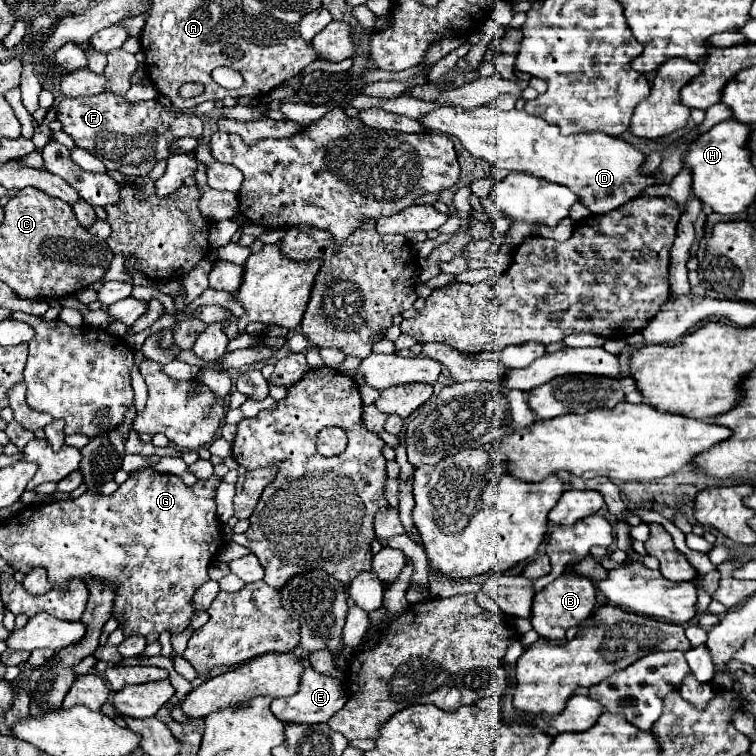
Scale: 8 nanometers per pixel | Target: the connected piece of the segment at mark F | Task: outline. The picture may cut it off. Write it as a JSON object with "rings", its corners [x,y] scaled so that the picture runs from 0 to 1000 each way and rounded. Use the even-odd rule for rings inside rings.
{"rings":[[[147,123],[83,128],[75,139],[75,157],[83,163],[83,173],[99,184],[102,194],[131,208],[144,226],[179,234],[194,234],[208,213],[224,210],[224,194],[231,184],[266,181],[269,176],[269,160],[255,149],[218,144],[205,131],[171,136]]]}

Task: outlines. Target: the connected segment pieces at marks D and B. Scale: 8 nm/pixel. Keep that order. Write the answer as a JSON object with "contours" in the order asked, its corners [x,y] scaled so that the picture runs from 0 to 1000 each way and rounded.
{"contours":[[[[644,139],[620,147],[610,142],[583,142],[565,149],[557,160],[567,173],[602,179],[626,208],[642,210],[660,224],[700,229],[753,247],[763,255],[766,269],[771,269],[784,284],[806,282],[848,258],[851,250],[872,245],[866,231],[848,226],[856,208],[821,181],[800,176],[766,176],[745,181],[737,165],[726,165],[697,147],[663,147]]],[[[750,753],[742,763],[737,763],[731,771],[718,776],[708,792],[702,806],[702,824],[705,832],[721,843],[721,845],[747,845],[747,835],[758,827],[769,827],[787,806],[790,800],[790,779],[784,779],[784,769],[774,761],[761,758],[758,753]]]]}

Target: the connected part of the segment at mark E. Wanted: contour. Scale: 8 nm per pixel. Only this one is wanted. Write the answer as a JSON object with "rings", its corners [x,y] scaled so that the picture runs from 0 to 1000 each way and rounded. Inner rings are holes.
{"rings":[[[406,880],[401,885],[401,893],[398,893],[396,917],[388,919],[388,922],[364,925],[358,930],[358,940],[361,940],[361,946],[366,951],[380,954],[380,956],[406,956],[406,959],[427,956],[427,954],[433,956],[448,938],[454,938],[459,925],[462,925],[462,914],[459,914],[459,906],[454,901],[433,896],[433,893],[425,893],[411,880]]]}

